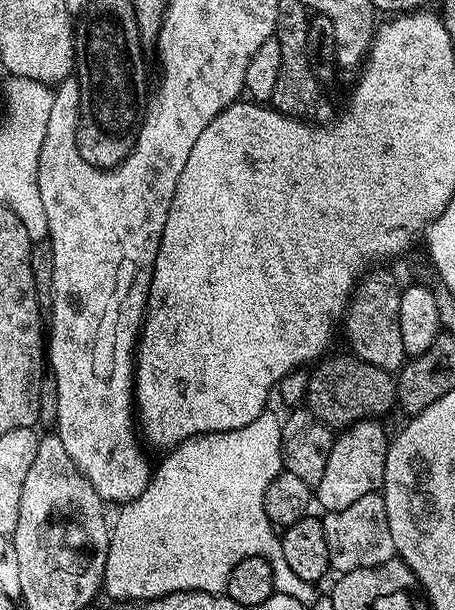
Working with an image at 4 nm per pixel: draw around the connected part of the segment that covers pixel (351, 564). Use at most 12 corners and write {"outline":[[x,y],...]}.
{"outline":[[380,492],[324,512],[333,573],[396,556]]}

